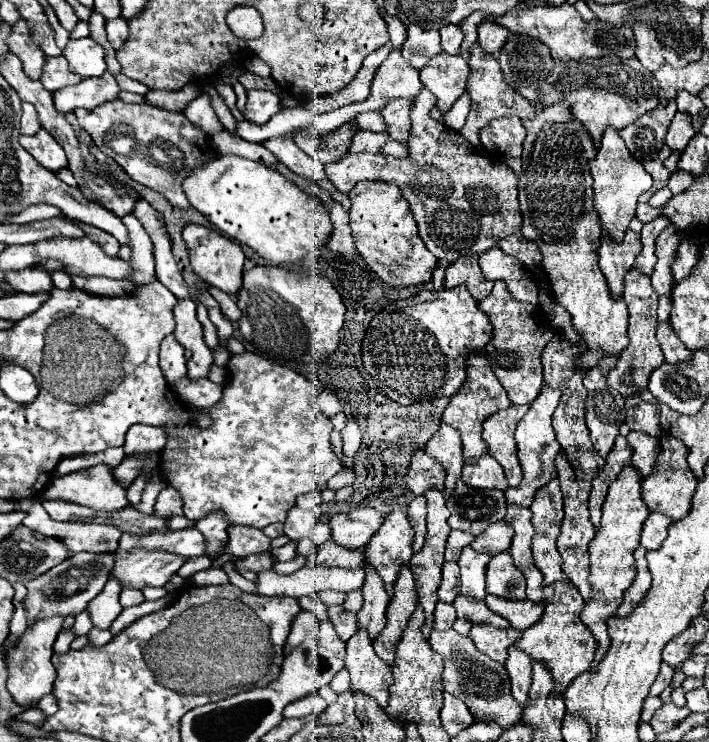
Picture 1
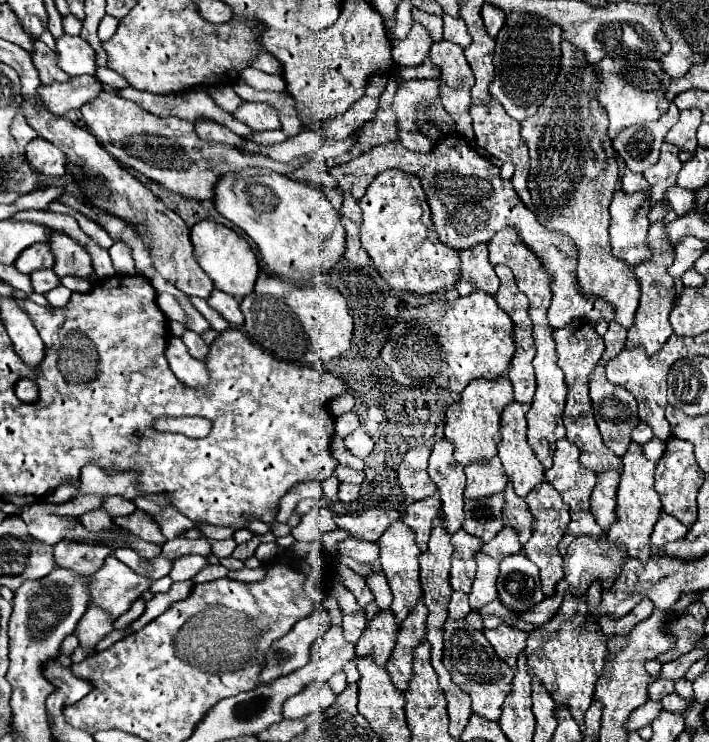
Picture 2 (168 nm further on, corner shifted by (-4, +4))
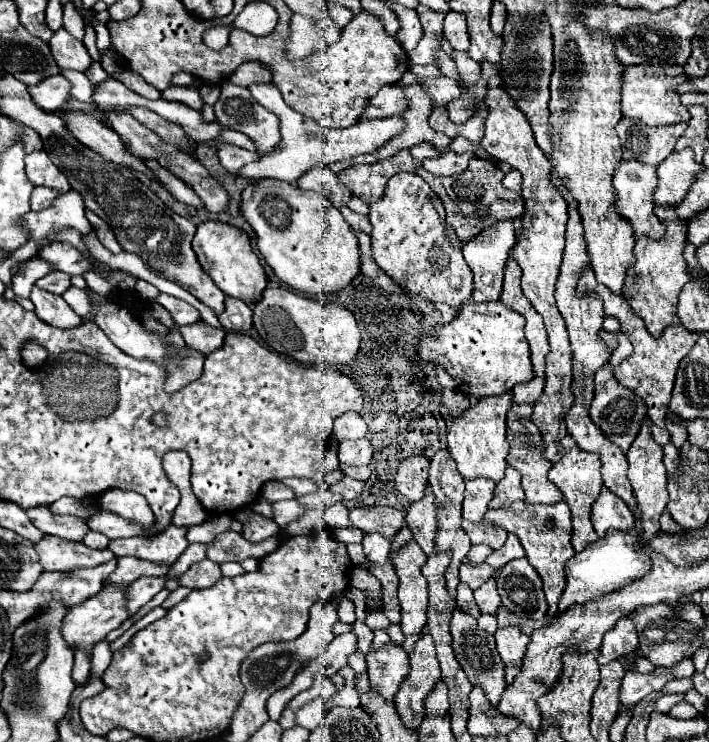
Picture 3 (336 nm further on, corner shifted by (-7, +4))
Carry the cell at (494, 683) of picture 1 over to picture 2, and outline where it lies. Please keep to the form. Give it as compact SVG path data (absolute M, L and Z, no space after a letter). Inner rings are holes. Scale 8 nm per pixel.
M446 620L444 624L444 666L452 672L454 682L470 694L472 698L472 710L488 720L500 718L500 708L504 704L504 698L508 696L510 684L512 684L512 668L504 664L498 654L492 650L492 644L486 640L486 636L468 626L464 620Z

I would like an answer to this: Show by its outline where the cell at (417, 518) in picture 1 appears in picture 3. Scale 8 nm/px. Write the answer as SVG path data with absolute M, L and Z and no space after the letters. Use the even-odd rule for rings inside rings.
M427 488L427 494L419 500L419 502L413 502L407 510L407 516L405 516L405 522L407 522L407 528L411 530L413 534L413 540L423 548L423 552L427 556L435 554L435 530L437 530L437 510L435 510L435 494L431 494L431 490Z

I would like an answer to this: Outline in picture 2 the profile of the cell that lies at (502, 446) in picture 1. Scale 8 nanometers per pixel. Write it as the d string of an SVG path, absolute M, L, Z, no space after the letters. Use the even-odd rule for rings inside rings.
M510 402L504 412L502 412L502 440L498 444L498 458L502 460L502 466L508 474L508 478L514 484L514 490L518 496L526 498L530 490L534 490L538 484L544 482L544 468L540 466L536 454L532 452L532 448L528 446L526 440L526 412L530 410L530 404L520 404L520 402Z

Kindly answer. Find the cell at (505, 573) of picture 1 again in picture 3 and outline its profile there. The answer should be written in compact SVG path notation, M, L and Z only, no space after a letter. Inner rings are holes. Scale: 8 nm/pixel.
M519 558L503 566L497 572L495 580L501 602L507 610L523 618L545 620L547 602L545 602L541 578L537 570L527 562L527 558Z

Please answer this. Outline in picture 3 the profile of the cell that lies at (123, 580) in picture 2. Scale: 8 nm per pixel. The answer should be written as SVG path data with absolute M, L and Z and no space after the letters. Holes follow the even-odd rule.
M103 584L103 590L95 594L95 598L87 598L87 602L81 602L79 606L73 606L69 614L63 620L63 638L69 642L71 648L81 648L83 652L91 654L91 648L95 642L103 640L111 630L119 628L121 622L129 618L127 614L127 596L125 590L121 590L115 584Z

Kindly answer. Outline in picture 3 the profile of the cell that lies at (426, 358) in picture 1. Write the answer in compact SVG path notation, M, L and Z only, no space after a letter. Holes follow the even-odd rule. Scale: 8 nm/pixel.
M501 300L465 302L453 322L439 324L419 336L417 356L427 364L443 366L465 396L497 396L533 378L523 326L525 318L507 308Z

